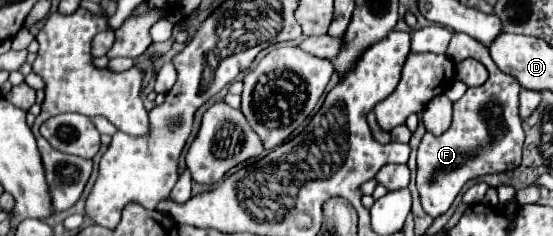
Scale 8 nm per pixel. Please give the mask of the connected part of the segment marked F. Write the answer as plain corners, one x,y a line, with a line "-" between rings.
473,41
473,55
483,59
489,79
485,85
467,89
467,93
453,107
453,123
443,135
425,133
417,149
417,189
421,193
421,203
427,215
443,215
467,181
513,171
521,165
521,147
525,133
519,117
519,91
521,85
511,75
499,71
489,59
487,47

